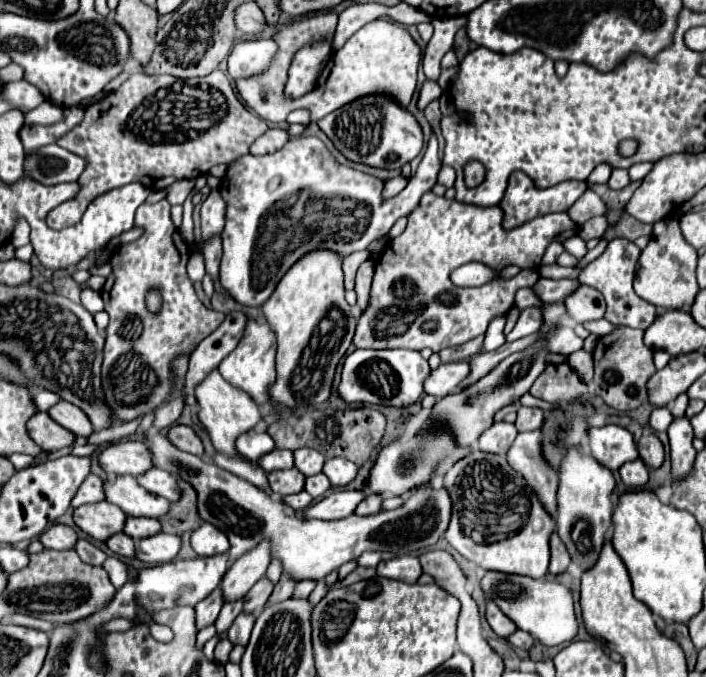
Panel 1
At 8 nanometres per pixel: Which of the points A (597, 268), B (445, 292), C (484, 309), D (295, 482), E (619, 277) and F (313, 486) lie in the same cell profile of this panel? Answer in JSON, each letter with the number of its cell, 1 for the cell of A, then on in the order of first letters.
{"A":1,"B":2,"C":2,"D":3,"E":1,"F":4}

